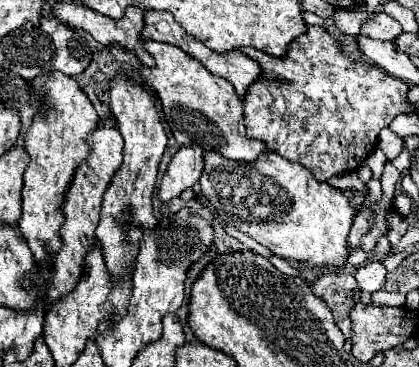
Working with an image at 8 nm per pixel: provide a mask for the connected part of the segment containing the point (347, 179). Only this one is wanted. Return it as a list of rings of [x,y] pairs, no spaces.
[[[344,172],[343,174],[338,174],[331,177],[328,183],[342,191],[348,189],[355,189],[365,195],[368,195],[368,188],[366,185],[362,184],[361,180],[358,178],[357,172]]]

